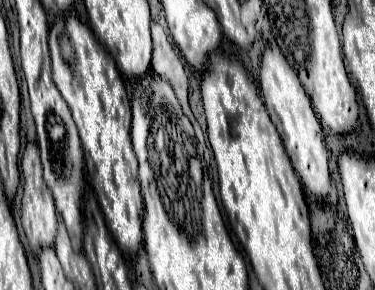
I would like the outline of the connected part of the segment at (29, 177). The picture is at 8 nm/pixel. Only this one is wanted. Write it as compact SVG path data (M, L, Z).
M28 142L24 156L22 156L22 174L24 174L24 198L22 198L22 226L28 238L28 244L34 254L40 252L44 246L52 246L56 238L56 206L54 196L50 188L46 186L42 178L42 162L40 162L40 150L38 144Z

